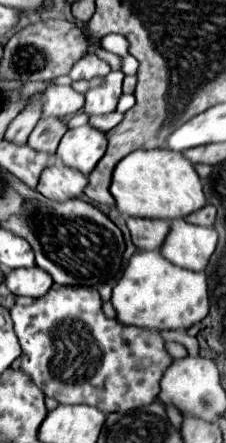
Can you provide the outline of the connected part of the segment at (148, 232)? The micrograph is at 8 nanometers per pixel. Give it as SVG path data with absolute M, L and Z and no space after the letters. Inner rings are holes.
M128 217L126 225L130 229L132 235L132 243L140 249L140 251L152 251L152 249L160 249L160 245L164 243L168 231L170 231L170 223L164 219L140 219L140 217Z

